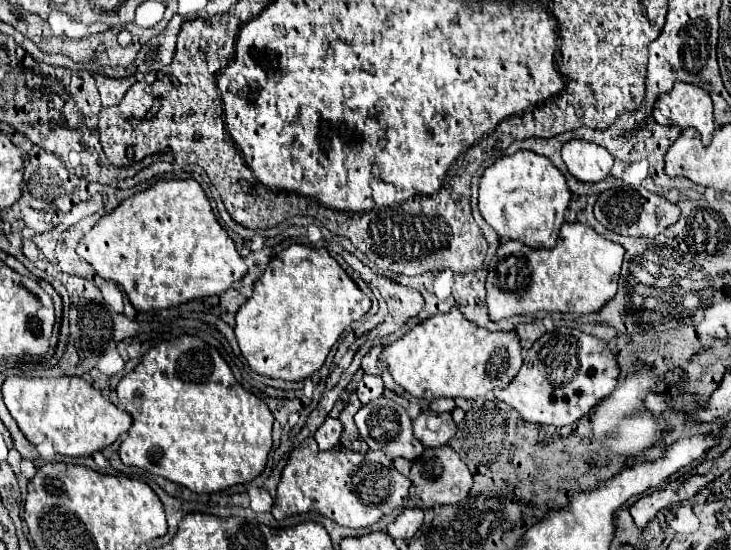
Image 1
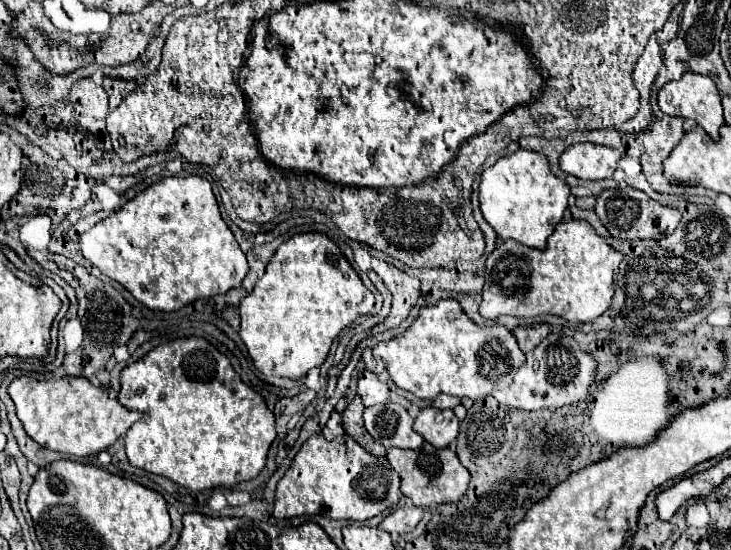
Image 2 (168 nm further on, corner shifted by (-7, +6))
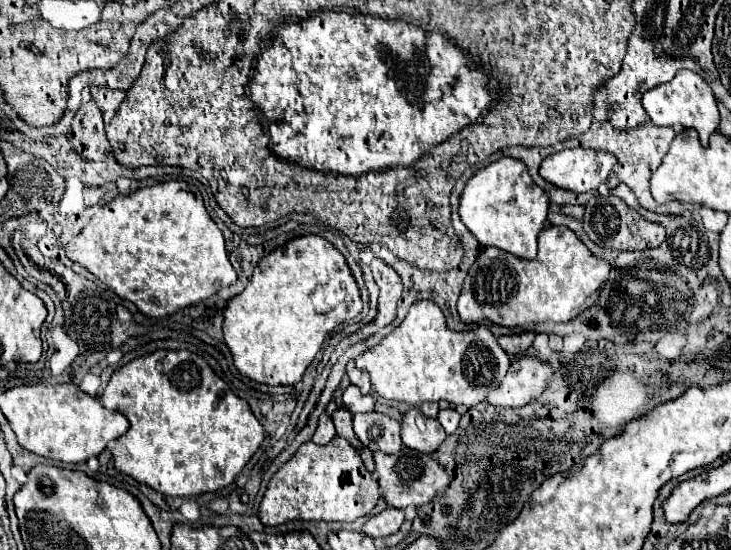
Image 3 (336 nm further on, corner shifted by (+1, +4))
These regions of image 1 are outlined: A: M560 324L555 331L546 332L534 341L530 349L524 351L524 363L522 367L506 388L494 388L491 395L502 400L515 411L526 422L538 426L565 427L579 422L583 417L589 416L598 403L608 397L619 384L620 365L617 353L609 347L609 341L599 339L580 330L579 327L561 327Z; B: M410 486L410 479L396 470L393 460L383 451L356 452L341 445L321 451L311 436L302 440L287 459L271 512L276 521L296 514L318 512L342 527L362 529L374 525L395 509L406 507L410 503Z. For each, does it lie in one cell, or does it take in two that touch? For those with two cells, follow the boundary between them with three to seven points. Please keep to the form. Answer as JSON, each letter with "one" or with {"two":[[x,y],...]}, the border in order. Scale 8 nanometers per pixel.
{"A":"one","B":"one"}

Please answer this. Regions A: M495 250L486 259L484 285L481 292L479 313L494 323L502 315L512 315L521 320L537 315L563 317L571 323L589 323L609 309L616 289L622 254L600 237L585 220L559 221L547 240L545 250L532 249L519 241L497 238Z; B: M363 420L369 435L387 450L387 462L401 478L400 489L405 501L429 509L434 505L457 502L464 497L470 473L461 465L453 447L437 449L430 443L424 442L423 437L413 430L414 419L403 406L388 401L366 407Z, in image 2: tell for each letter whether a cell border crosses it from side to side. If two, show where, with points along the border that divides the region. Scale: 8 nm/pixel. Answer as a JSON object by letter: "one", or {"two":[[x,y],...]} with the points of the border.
{"A":"one","B":{"two":[[423,441],[422,445],[418,448],[404,449],[392,446],[387,450]]}}

